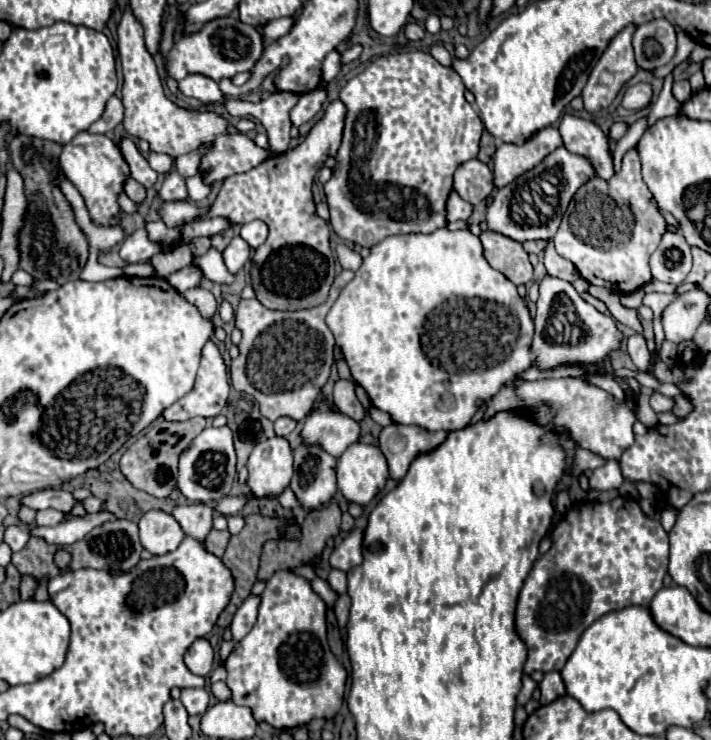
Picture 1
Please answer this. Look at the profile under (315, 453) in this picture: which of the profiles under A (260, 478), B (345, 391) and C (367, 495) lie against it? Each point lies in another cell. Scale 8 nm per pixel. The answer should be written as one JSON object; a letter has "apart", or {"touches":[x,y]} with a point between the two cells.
{"A":{"touches":[292,468]},"B":"apart","C":{"touches":[336,477]}}

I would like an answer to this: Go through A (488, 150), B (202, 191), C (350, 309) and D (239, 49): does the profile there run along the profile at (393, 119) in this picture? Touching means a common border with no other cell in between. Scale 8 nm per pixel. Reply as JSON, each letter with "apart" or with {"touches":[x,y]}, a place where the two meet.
{"A":{"touches":[479,144]},"B":"apart","C":{"touches":[407,233]},"D":"apart"}

